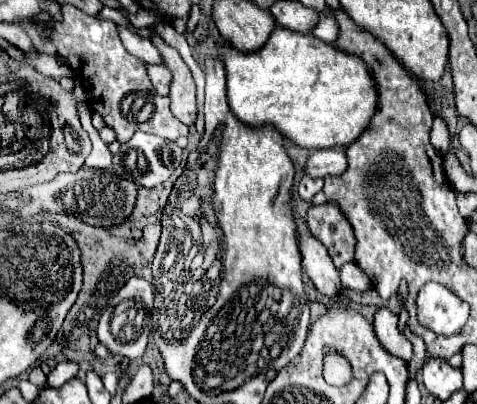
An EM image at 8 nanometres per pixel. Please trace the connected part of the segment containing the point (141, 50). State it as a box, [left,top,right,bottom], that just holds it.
[118,28,162,64]

